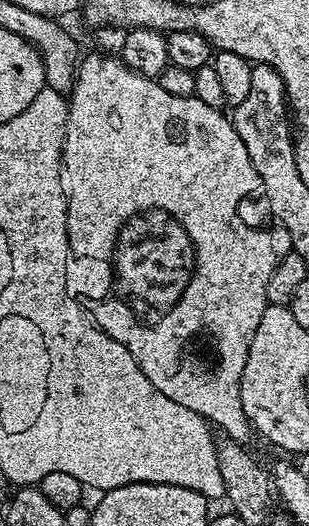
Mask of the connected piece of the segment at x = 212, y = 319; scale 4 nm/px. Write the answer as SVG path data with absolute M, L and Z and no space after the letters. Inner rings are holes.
M93 52L82 59L77 66L77 77L67 96L69 117L65 123L65 141L61 147L61 187L65 190L67 202L67 234L69 235L69 257L67 258L67 290L85 307L93 317L93 323L108 336L115 338L127 350L131 350L131 358L147 374L151 386L159 390L159 394L167 394L171 402L179 402L179 406L187 406L187 410L195 410L210 425L222 428L224 435L234 442L248 445L251 437L251 425L243 410L241 401L241 379L243 366L247 366L247 354L251 350L251 338L255 338L255 329L259 326L259 318L263 318L263 310L270 304L267 298L267 281L275 266L292 249L291 234L280 226L273 229L259 230L251 228L237 218L237 206L244 196L258 191L261 185L259 174L247 154L247 146L243 146L243 138L235 130L232 119L219 108L207 106L207 102L199 102L192 95L179 98L175 94L167 94L156 79L141 76L140 73L126 66L116 55L100 56ZM196 336L205 336L209 348L213 351L213 364L208 364L193 348L185 348L189 340Z

